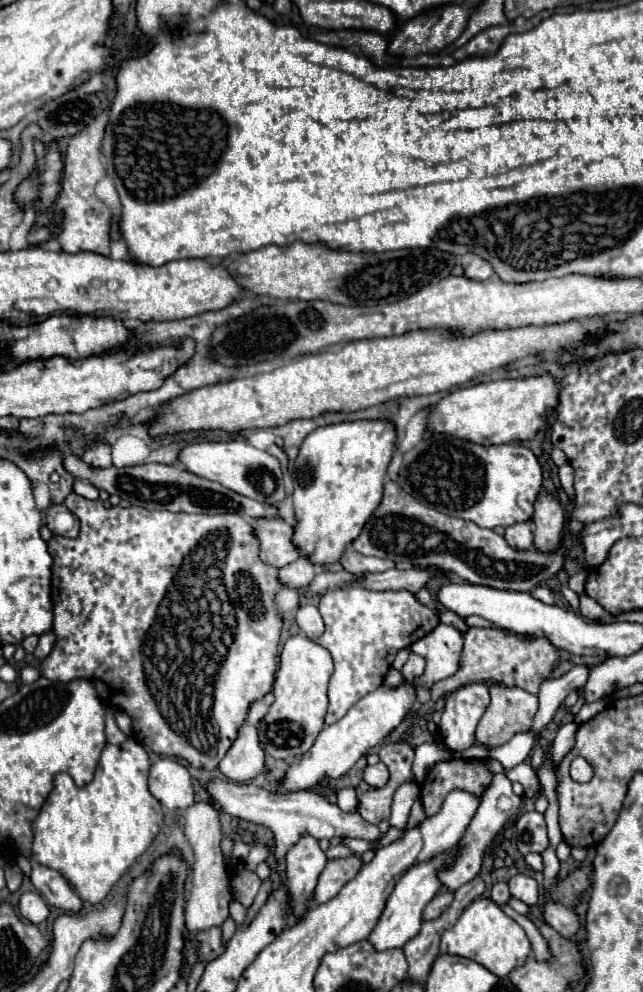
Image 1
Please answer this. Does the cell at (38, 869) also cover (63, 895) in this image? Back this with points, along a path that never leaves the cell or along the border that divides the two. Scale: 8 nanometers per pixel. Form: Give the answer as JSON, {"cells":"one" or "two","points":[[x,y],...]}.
{"cells":"one","points":[[48,895],[60,899]]}

